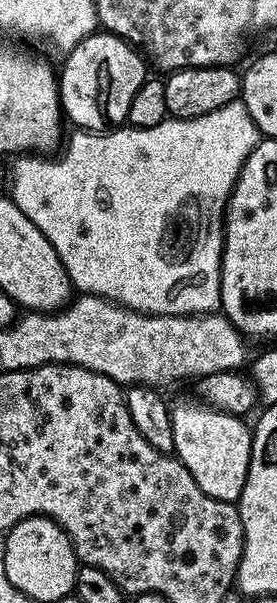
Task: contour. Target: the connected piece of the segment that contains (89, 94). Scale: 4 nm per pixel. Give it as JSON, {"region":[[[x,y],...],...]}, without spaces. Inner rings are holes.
{"region":[[[96,30],[65,53],[62,72],[57,73],[58,100],[62,103],[65,119],[128,121],[132,97],[148,78],[147,61],[133,44],[113,36],[108,31]]]}

